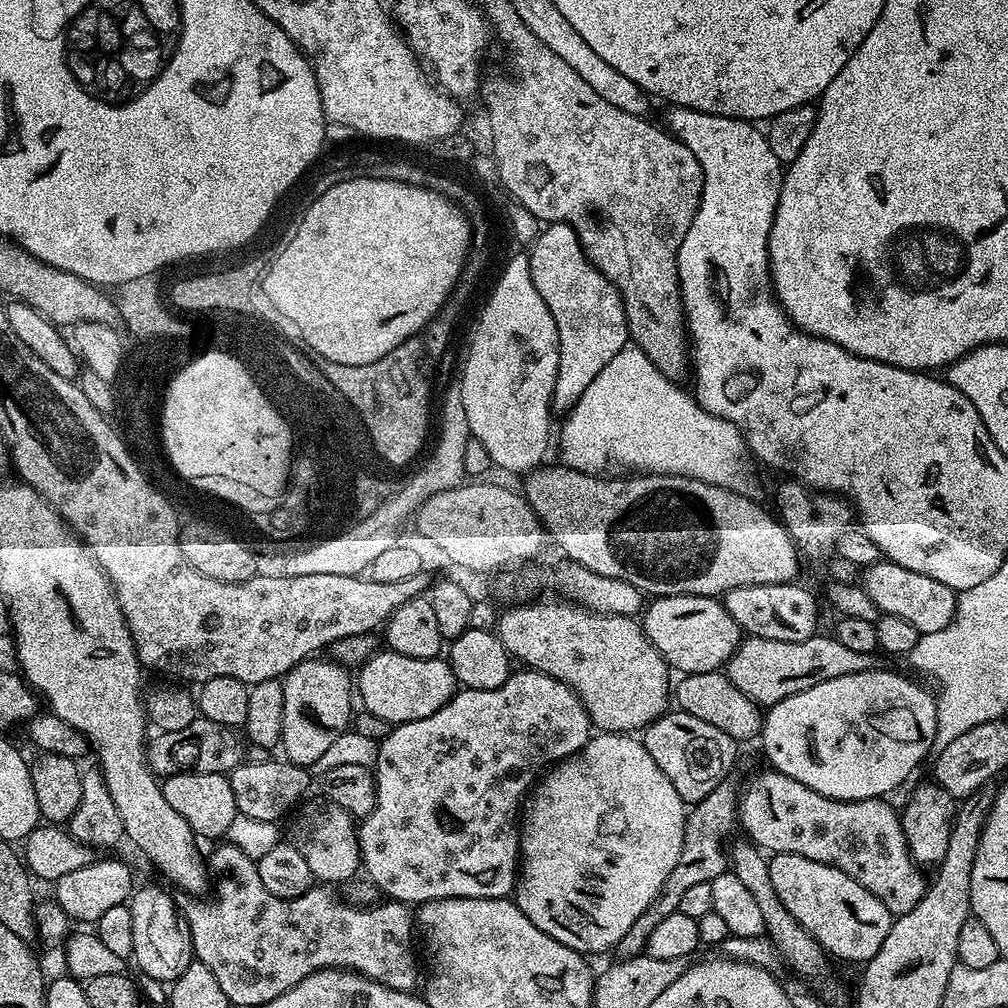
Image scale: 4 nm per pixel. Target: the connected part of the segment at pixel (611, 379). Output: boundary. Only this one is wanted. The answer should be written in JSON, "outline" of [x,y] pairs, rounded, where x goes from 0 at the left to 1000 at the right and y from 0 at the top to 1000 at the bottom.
{"outline":[[[624,343],[613,347],[613,351],[609,351],[609,355],[605,355],[605,359],[601,359],[601,363],[597,363],[596,369],[593,370],[593,375],[589,375],[589,379],[585,379],[585,383],[581,383],[581,388],[577,390],[577,395],[573,395],[570,403],[559,414],[560,422],[556,425],[555,459],[561,464],[568,464],[574,468],[584,470],[602,469],[601,466],[606,460],[612,460],[615,464],[627,464],[623,466],[634,466],[639,470],[683,472],[687,476],[695,476],[701,480],[711,480],[717,484],[723,484],[725,488],[733,488],[743,494],[749,493],[750,472],[742,465],[743,453],[740,451],[738,432],[735,431],[734,425],[726,417],[717,417],[708,411],[704,411],[695,401],[690,400],[689,396],[684,390],[682,393],[675,384],[676,382],[672,378],[661,376],[653,367],[653,363],[649,363],[649,359],[645,359],[645,355],[641,353],[636,345]]]}

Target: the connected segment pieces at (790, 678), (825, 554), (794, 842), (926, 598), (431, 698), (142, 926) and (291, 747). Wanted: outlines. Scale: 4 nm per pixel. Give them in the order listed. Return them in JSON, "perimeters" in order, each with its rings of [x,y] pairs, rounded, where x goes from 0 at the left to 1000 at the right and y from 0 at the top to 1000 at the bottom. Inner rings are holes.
{"perimeters":[[[[811,629],[800,633],[800,637],[768,637],[768,633],[742,631],[735,634],[723,653],[720,670],[749,698],[765,700],[776,692],[784,692],[784,688],[812,681],[812,677],[823,677],[823,673],[835,673],[835,669],[861,667],[870,662],[869,654],[866,649],[851,649],[835,641],[835,637],[831,637],[825,629]]],[[[782,478],[770,488],[770,504],[772,515],[782,527],[784,534],[790,539],[790,547],[799,557],[820,557],[826,551],[829,537],[834,529],[847,516],[847,504],[840,495],[816,486],[807,486],[793,478]]],[[[761,764],[755,770],[750,770],[743,776],[732,790],[732,817],[736,822],[739,821],[741,832],[755,842],[761,843],[763,846],[783,845],[784,847],[792,847],[796,851],[804,851],[808,855],[815,855],[816,857],[825,857],[831,863],[835,863],[835,867],[843,867],[843,871],[847,871],[847,875],[851,875],[851,879],[859,879],[859,883],[863,883],[863,887],[867,887],[867,891],[871,891],[871,895],[875,895],[875,899],[879,899],[879,903],[883,903],[886,910],[899,907],[903,903],[907,903],[907,899],[911,899],[911,895],[917,890],[917,882],[919,880],[919,869],[911,860],[905,848],[901,845],[899,839],[899,831],[897,824],[893,818],[893,806],[885,803],[880,793],[870,792],[867,794],[828,794],[826,790],[816,790],[808,784],[804,784],[804,780],[796,780],[796,776],[792,776],[788,772],[784,772],[780,768],[769,764]]],[[[874,554],[869,560],[856,564],[855,582],[859,589],[863,589],[873,608],[899,613],[899,617],[915,629],[927,629],[927,625],[942,621],[948,608],[950,588],[945,583],[930,577],[928,573],[919,573],[919,569],[907,569],[907,565],[899,565],[899,562],[886,560],[880,554]]],[[[388,645],[370,646],[355,663],[355,694],[367,708],[381,712],[387,719],[411,716],[415,712],[427,712],[454,686],[452,670],[443,654],[403,653]]],[[[157,879],[136,880],[128,890],[130,903],[131,952],[139,964],[162,976],[170,976],[192,954],[188,917],[180,909],[177,897]],[[143,923],[148,923],[143,928]]],[[[307,653],[281,672],[282,699],[277,741],[291,758],[309,760],[323,747],[337,727],[350,717],[351,671],[344,662],[328,653]]]]}

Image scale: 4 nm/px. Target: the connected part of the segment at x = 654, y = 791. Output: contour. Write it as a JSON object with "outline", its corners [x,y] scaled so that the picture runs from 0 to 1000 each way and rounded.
{"outline":[[[595,726],[588,729],[583,739],[576,746],[571,746],[561,754],[555,755],[543,763],[535,771],[530,785],[523,791],[518,802],[518,816],[516,818],[516,856],[514,858],[514,872],[510,882],[510,895],[546,931],[565,938],[570,944],[584,946],[583,944],[599,944],[610,941],[612,935],[637,911],[641,899],[649,895],[653,883],[657,883],[657,875],[665,871],[665,863],[673,855],[673,847],[677,847],[679,834],[679,814],[681,813],[681,799],[679,793],[669,784],[665,772],[653,764],[653,756],[645,752],[638,737],[630,729],[618,726]]]}

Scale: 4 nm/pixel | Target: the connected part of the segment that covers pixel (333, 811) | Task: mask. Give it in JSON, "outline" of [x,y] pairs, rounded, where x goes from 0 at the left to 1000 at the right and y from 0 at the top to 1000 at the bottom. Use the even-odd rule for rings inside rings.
{"outline":[[[324,797],[319,800],[314,805],[300,807],[288,831],[307,856],[311,872],[331,879],[333,875],[349,870],[358,860],[356,826],[352,813],[345,806],[333,798]]]}

